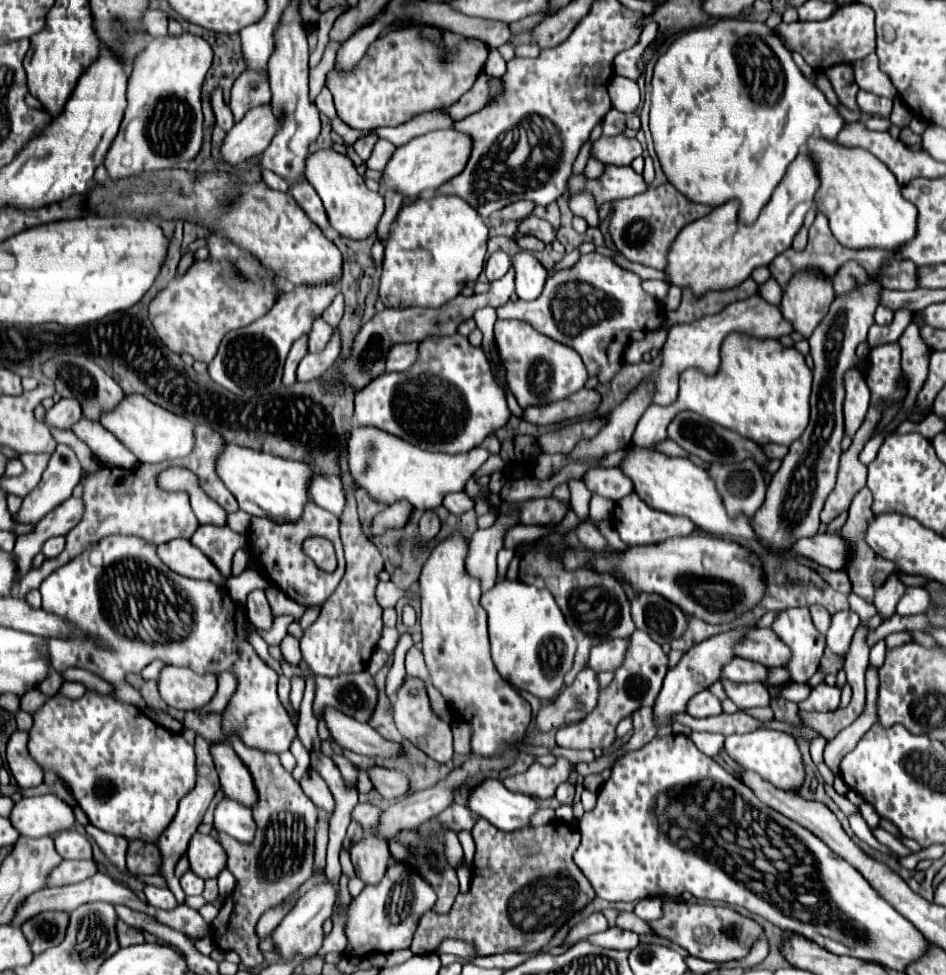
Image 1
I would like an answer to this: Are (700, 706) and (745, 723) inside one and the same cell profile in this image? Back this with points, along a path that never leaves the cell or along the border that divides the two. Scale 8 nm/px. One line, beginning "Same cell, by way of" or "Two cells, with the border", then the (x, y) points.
Two cells, with the border (686, 712), (687, 714), (690, 714), (693, 718), (696, 719), (715, 717), (722, 713)

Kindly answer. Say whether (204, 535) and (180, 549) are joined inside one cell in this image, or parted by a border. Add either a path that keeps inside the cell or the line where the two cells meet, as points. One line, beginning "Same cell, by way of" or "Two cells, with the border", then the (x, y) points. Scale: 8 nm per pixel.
Two cells, with the border (191, 539), (191, 542), (215, 564), (220, 575), (226, 579)

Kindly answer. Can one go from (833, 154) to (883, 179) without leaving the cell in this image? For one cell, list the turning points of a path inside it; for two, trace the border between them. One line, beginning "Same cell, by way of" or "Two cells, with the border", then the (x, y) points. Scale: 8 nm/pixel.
Same cell, by way of (879, 182)

